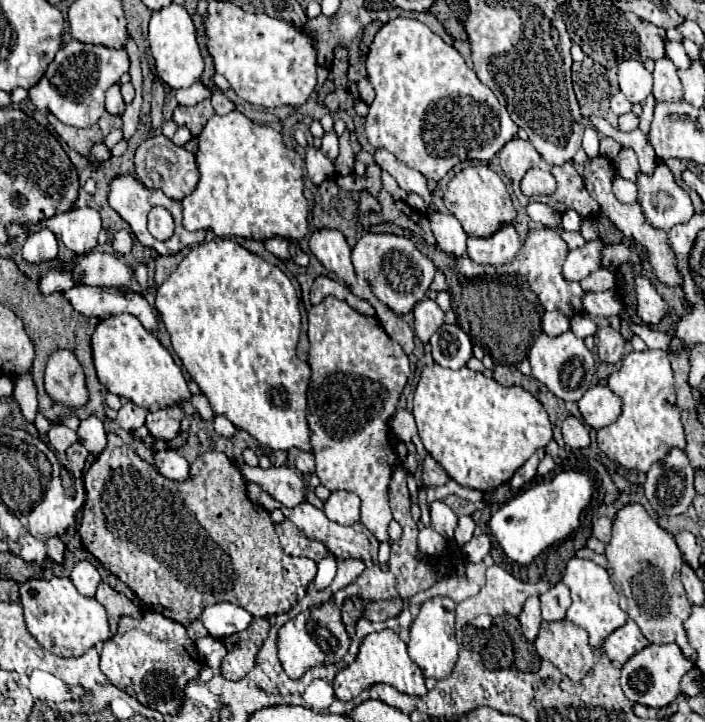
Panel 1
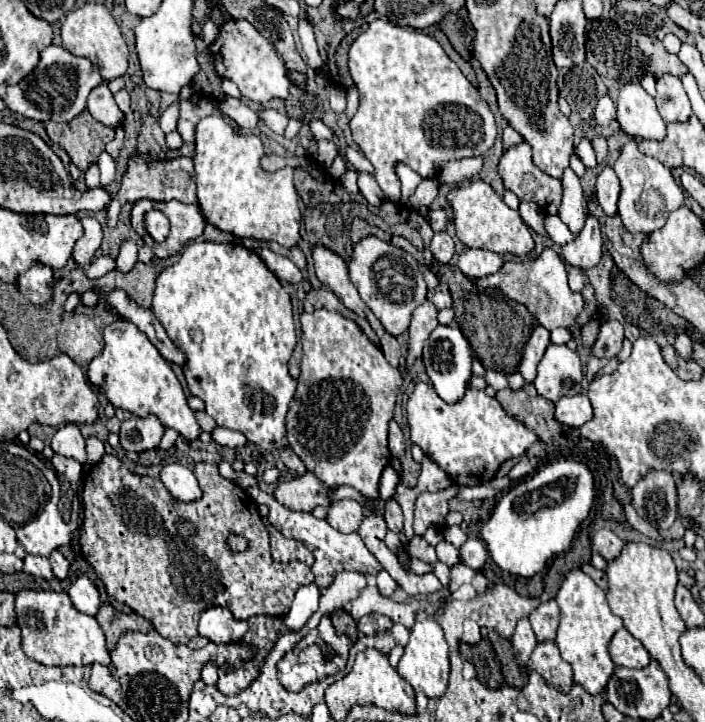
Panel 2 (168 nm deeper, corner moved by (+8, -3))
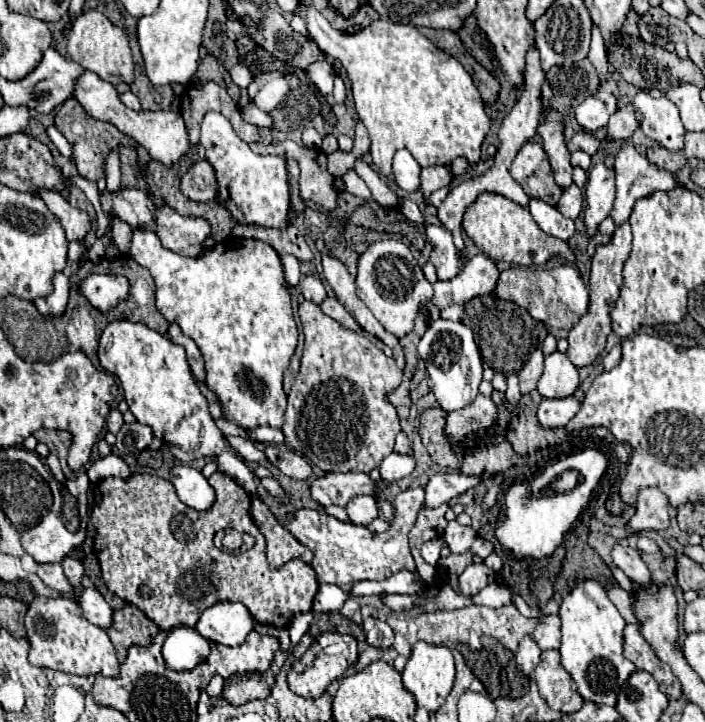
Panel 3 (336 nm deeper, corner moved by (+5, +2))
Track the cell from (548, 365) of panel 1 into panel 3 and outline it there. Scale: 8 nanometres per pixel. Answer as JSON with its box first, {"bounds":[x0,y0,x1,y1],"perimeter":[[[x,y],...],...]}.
{"bounds":[537,350,579,398],"perimeter":[[[555,350],[545,356],[545,370],[537,384],[543,398],[565,398],[571,396],[579,386],[579,370],[567,358],[565,352]]]}

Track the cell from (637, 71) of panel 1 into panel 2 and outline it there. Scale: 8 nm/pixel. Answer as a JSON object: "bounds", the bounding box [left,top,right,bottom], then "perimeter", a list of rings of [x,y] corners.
{"bounds":[618,83,666,139],"perimeter":[[[628,83],[618,95],[618,123],[620,129],[640,139],[664,139],[666,123],[662,121],[654,99],[640,83]]]}

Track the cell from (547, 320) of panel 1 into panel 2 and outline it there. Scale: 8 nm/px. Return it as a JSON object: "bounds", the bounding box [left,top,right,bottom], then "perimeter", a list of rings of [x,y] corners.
{"bounds":[520,327,550,383],"perimeter":[[[536,327],[536,331],[532,333],[526,349],[524,349],[524,357],[520,363],[520,373],[524,377],[524,383],[532,383],[532,379],[536,379],[536,367],[546,351],[550,343],[550,333],[544,327]]]}

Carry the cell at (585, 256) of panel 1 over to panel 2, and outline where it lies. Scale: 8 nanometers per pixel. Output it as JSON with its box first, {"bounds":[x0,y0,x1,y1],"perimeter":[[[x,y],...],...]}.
{"bounds":[562,215,602,269],"perimeter":[[[594,215],[586,217],[582,231],[576,239],[562,247],[564,261],[578,269],[596,267],[602,257],[602,237],[600,237],[600,223]]]}

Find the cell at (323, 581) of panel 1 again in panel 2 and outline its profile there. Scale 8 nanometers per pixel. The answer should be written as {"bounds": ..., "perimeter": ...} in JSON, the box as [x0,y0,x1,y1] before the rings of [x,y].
{"bounds":[284,583,320,633],"perimeter":[[[314,583],[300,587],[288,615],[284,617],[284,627],[294,633],[300,631],[306,625],[306,621],[312,617],[312,613],[318,609],[318,599],[320,599],[320,591]]]}

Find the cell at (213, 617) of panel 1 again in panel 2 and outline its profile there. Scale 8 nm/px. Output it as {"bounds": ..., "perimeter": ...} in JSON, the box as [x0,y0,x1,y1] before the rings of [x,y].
{"bounds":[198,607,246,643],"perimeter":[[[210,607],[200,615],[198,633],[212,643],[236,643],[246,631],[246,621],[236,619],[226,607]]]}

